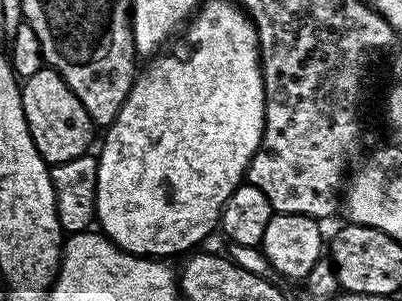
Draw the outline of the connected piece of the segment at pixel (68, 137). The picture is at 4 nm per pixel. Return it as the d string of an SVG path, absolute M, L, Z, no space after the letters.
M43 66L36 74L25 77L21 89L24 118L28 122L32 142L47 165L63 164L91 151L96 125L80 98L76 98L76 94L72 94L70 87L62 81L59 72Z

